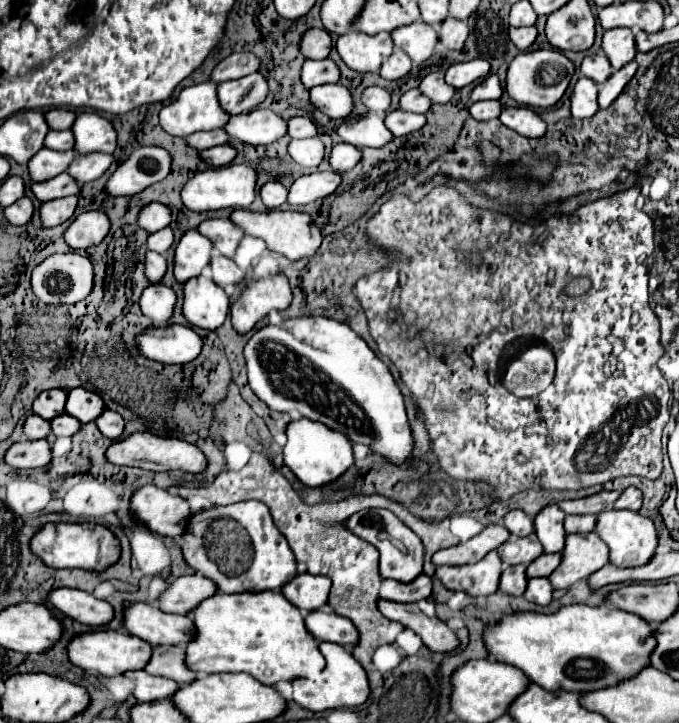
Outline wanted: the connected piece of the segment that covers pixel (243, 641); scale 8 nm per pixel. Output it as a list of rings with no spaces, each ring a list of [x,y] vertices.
[[[216,592],[202,600],[192,612],[196,634],[186,644],[186,666],[192,672],[246,672],[270,686],[280,680],[306,678],[324,668],[318,642],[308,634],[304,616],[280,592]]]

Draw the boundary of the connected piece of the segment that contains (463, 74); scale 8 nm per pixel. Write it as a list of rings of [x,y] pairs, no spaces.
[[[486,60],[458,62],[446,70],[446,84],[454,86],[454,88],[462,88],[466,84],[472,84],[472,82],[484,78],[488,72],[490,72],[490,64],[486,64]]]

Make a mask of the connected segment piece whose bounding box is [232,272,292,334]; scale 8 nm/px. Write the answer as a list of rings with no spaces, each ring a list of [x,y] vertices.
[[[282,272],[254,280],[242,288],[240,300],[232,304],[232,324],[238,332],[246,334],[262,316],[270,314],[272,310],[288,308],[290,300],[290,284]]]

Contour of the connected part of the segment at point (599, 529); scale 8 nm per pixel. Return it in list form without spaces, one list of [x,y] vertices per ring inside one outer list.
[[[604,510],[596,518],[596,534],[604,540],[604,544],[610,550],[610,564],[620,566],[620,568],[632,568],[632,566],[642,566],[650,556],[654,554],[654,548],[658,544],[656,538],[656,528],[650,518],[632,512],[632,510]]]

